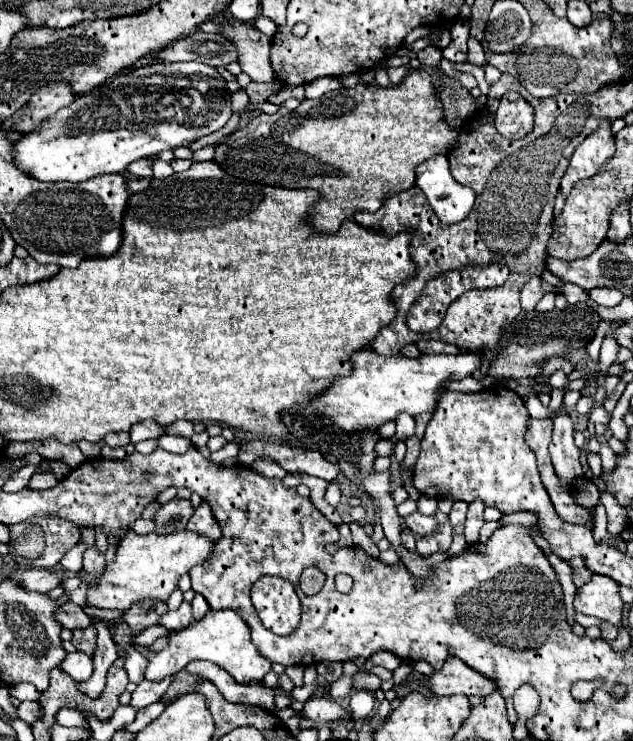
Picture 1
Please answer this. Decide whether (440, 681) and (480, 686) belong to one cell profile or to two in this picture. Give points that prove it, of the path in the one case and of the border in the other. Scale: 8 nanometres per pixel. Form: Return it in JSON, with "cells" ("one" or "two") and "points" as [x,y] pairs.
{"cells":"one","points":[[461,682]]}

